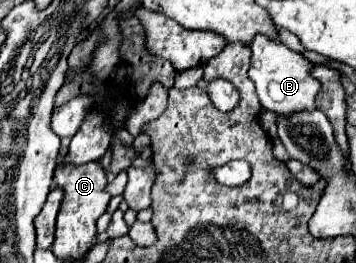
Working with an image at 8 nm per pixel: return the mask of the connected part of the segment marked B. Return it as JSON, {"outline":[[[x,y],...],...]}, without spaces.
{"outline":[[[255,36],[249,44],[253,50],[249,78],[253,80],[261,106],[265,110],[271,110],[275,114],[293,114],[297,110],[315,110],[315,96],[321,88],[321,84],[309,76],[311,62],[305,60],[303,54],[289,50],[277,40],[271,40],[267,36]]]}

